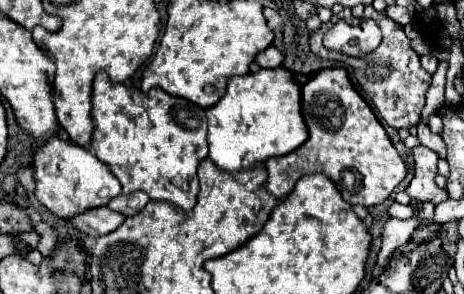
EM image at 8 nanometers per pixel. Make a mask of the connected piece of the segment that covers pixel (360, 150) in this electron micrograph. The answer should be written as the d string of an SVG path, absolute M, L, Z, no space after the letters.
M342 67L322 69L314 73L302 87L302 117L310 131L308 141L296 151L272 157L266 165L266 189L282 199L292 191L296 181L308 173L324 173L350 205L374 207L388 199L396 185L406 177L406 165L392 145L388 133L362 95L348 79Z

